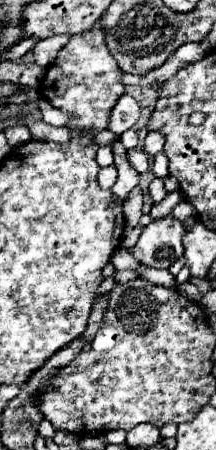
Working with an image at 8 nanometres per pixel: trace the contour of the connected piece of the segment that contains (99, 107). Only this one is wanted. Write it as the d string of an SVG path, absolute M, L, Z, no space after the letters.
M94 28L80 36L72 36L68 44L58 52L54 66L46 70L46 78L42 84L42 96L56 108L66 108L72 114L72 128L94 128L102 130L108 126L108 116L116 100L124 94L124 86L120 84L122 70L116 60L110 56L104 32Z

